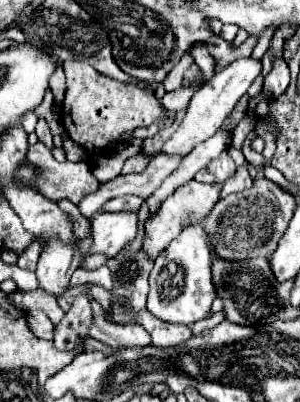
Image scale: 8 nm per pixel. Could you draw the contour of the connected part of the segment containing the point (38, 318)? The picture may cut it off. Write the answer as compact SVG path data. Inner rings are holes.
M42 310L28 312L27 321L35 336L53 339L55 326Z

